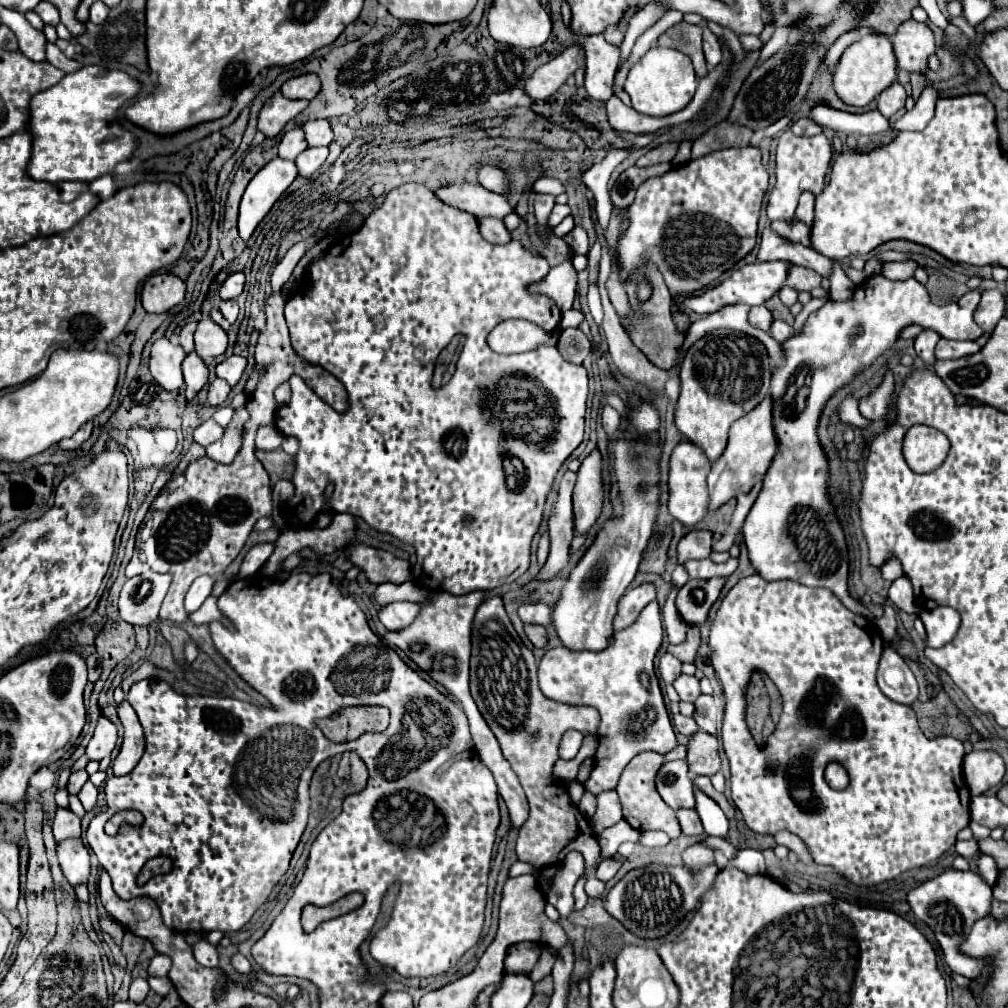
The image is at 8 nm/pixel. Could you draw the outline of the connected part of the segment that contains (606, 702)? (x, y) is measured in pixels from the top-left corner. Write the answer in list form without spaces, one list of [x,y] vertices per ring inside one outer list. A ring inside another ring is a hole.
[[[653,601],[641,611],[633,625],[615,633],[615,641],[609,649],[599,653],[571,653],[563,647],[557,647],[549,649],[539,663],[539,689],[545,697],[565,705],[589,705],[599,711],[599,747],[593,757],[593,771],[583,783],[583,787],[593,795],[615,789],[623,769],[637,753],[657,751],[665,755],[677,747],[677,739],[653,669],[653,659],[661,647],[661,639],[661,611],[657,601]]]

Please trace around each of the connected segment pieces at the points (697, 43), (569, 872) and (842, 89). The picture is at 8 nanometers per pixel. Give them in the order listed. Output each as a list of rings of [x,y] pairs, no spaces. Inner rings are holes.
[[[681,21],[681,23],[673,25],[671,29],[667,29],[659,37],[657,45],[659,47],[673,47],[673,49],[689,55],[697,77],[703,79],[707,75],[707,63],[705,63],[705,55],[701,49],[701,27],[699,25],[689,25],[685,21]]]
[[[569,853],[565,861],[559,865],[547,895],[547,901],[555,905],[555,909],[561,913],[561,917],[567,917],[573,911],[573,887],[577,879],[583,875],[583,857],[579,853]]]
[[[865,35],[857,43],[849,45],[833,73],[833,89],[837,97],[855,107],[865,107],[869,101],[873,101],[881,91],[885,91],[893,81],[897,79],[897,63],[893,45],[887,35]]]

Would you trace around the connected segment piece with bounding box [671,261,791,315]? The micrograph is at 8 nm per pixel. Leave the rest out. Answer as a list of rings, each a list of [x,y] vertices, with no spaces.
[[[769,261],[769,263],[753,263],[753,265],[745,265],[737,271],[731,273],[731,277],[727,277],[725,281],[721,281],[717,287],[705,291],[703,295],[691,295],[691,297],[677,297],[673,299],[671,309],[679,309],[679,311],[695,311],[701,315],[709,315],[719,311],[725,305],[737,305],[737,303],[745,303],[745,305],[763,305],[767,299],[771,299],[781,285],[785,285],[787,281],[787,273],[789,273],[791,263],[785,261]]]

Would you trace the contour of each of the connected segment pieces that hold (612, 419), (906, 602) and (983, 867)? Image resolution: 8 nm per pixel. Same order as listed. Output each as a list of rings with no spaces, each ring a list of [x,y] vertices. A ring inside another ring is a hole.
[[[603,405],[601,419],[603,419],[603,429],[607,431],[607,435],[617,433],[619,423],[621,423],[621,415],[619,415],[619,413],[617,413],[617,411],[615,411],[611,405]]]
[[[903,575],[897,581],[893,581],[891,589],[889,589],[889,601],[899,607],[905,613],[915,613],[919,615],[921,609],[915,605],[915,597],[913,597],[913,589],[911,589],[911,581]]]
[[[979,853],[979,859],[977,859],[977,869],[979,869],[979,875],[983,877],[983,881],[987,881],[987,885],[995,885],[997,881],[997,875],[999,875],[999,869],[997,869],[997,863],[991,855],[985,855],[985,853]]]

